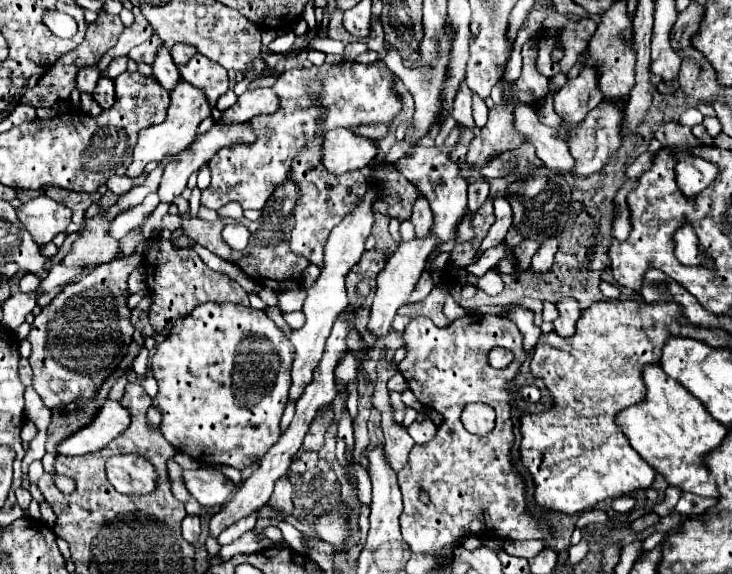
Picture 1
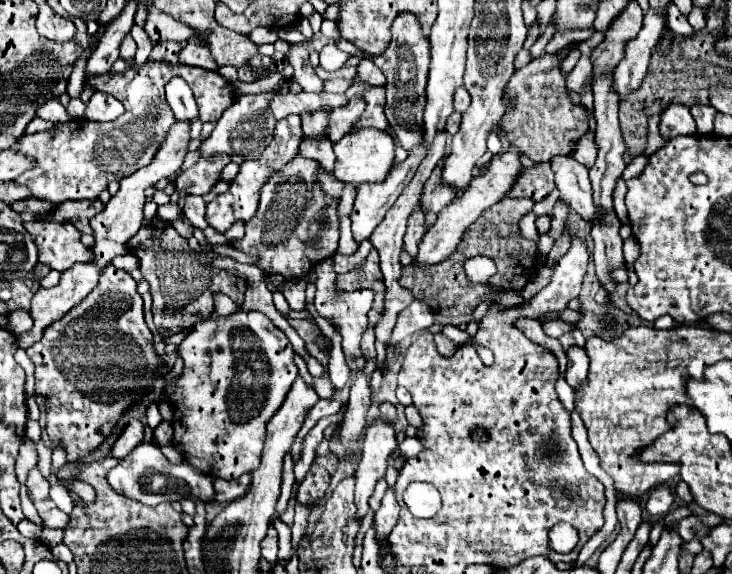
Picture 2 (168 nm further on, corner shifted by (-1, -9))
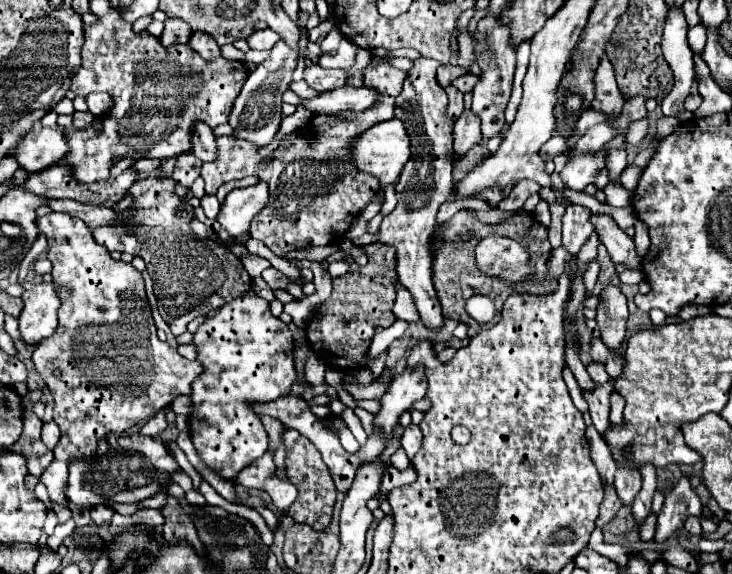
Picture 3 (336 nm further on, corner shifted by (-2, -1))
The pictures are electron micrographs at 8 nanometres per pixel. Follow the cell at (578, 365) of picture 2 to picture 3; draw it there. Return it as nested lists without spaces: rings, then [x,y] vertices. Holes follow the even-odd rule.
[[[607,381],[607,383],[595,383],[593,389],[585,389],[583,391],[583,397],[585,401],[589,403],[589,413],[591,413],[591,419],[593,419],[593,425],[597,427],[597,431],[605,431],[607,425],[609,425],[609,397],[611,397],[611,391],[613,391],[613,383]]]

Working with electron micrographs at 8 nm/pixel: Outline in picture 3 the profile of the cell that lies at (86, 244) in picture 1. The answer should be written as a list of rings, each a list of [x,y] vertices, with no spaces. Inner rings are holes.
[[[37,283],[23,295],[23,311],[19,315],[19,331],[27,345],[35,345],[41,339],[55,333],[57,309],[61,307],[61,295],[57,295],[55,283]]]

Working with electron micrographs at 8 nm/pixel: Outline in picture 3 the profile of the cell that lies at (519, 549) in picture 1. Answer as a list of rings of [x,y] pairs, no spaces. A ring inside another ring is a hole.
[[[605,486],[604,498],[600,505],[599,517],[595,521],[596,527],[602,529],[604,525],[611,521],[621,507],[622,503],[617,497],[614,486]]]

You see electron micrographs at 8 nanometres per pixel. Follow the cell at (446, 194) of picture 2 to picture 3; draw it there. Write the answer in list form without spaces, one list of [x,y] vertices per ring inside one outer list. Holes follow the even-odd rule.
[[[463,111],[453,125],[453,161],[459,161],[481,139],[483,137],[481,137],[477,115],[473,115],[471,111]]]

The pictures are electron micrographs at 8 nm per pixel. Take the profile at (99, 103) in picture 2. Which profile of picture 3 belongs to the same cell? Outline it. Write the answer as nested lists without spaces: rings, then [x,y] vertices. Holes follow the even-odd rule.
[[[91,93],[87,95],[87,105],[95,117],[101,117],[113,109],[113,97],[109,93]]]

